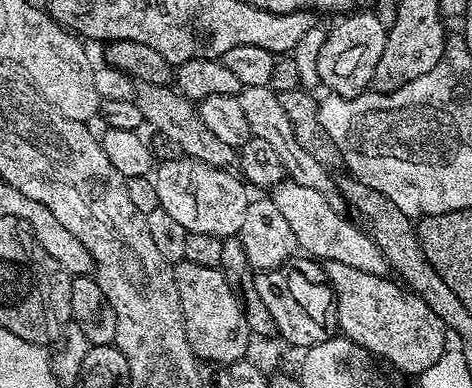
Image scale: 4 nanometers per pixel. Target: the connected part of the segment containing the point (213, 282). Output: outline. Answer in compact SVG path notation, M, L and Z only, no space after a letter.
M181 260L173 265L175 287L179 291L179 307L183 311L183 327L187 343L198 362L210 361L213 367L228 367L242 360L249 349L251 334L243 307L231 291L220 269L199 267L199 263Z

